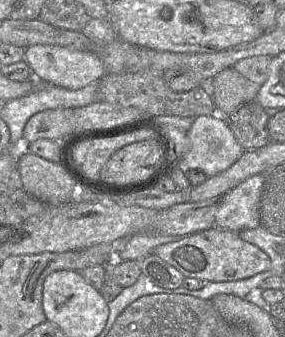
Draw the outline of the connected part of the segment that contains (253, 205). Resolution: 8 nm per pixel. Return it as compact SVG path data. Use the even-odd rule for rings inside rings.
M265 173L256 174L221 196L216 203L215 225L233 232L259 227L264 185Z

